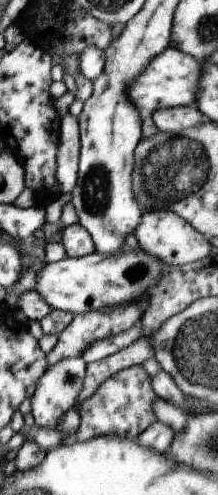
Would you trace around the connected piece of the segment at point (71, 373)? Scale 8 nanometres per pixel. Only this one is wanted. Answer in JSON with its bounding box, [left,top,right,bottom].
[31,357,87,429]

